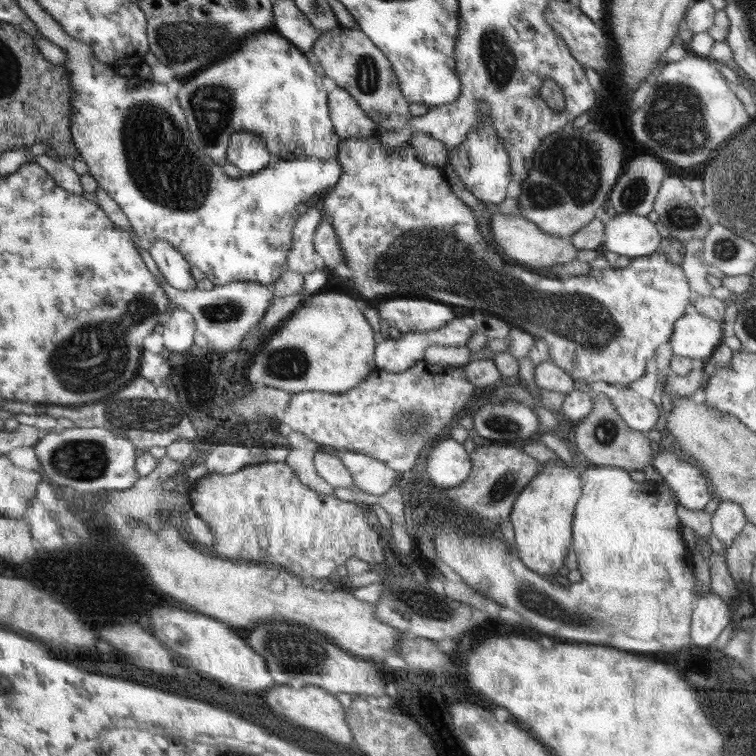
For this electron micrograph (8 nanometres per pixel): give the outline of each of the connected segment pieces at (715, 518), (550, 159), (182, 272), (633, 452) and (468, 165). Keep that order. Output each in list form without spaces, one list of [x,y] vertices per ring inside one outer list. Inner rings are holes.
[[[721,501],[714,514],[711,514],[711,532],[727,548],[742,532],[746,522],[747,518],[739,504],[732,501]]]
[[[570,124],[542,139],[534,165],[520,185],[519,212],[550,236],[571,237],[601,214],[626,162],[626,150],[610,130],[582,132]]]
[[[154,240],[149,248],[160,274],[166,282],[176,290],[196,289],[196,280],[192,277],[190,265],[176,248],[170,246],[165,240]]]
[[[588,390],[594,399],[593,411],[580,422],[574,422],[571,440],[575,449],[582,452],[592,466],[614,467],[632,470],[644,470],[652,462],[652,446],[648,435],[640,436],[640,432],[630,429],[622,416],[614,408],[613,401],[606,395]]]
[[[488,103],[479,104],[479,121],[458,147],[450,149],[450,164],[463,186],[466,186],[476,198],[490,204],[500,204],[506,198],[508,184],[512,182],[512,173],[505,141],[493,127],[489,112],[491,110]]]

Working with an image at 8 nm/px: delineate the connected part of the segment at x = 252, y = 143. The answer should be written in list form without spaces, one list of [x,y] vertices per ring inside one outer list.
[[[240,131],[229,140],[228,162],[237,166],[242,175],[266,168],[272,155],[264,139],[253,132]]]

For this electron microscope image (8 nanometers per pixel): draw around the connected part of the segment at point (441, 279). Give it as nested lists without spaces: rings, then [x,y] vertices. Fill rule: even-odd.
[[[375,134],[368,138],[348,138],[341,141],[338,150],[338,163],[341,164],[342,174],[332,188],[332,191],[325,196],[323,201],[323,210],[327,212],[328,218],[332,220],[333,227],[337,232],[340,246],[346,257],[346,265],[349,266],[354,275],[350,278],[350,288],[358,294],[359,298],[364,300],[382,300],[382,298],[398,297],[416,297],[417,299],[432,299],[447,305],[466,306],[474,310],[487,310],[492,314],[505,320],[509,325],[510,320],[510,302],[512,302],[512,314],[514,314],[514,302],[516,302],[516,312],[522,322],[536,322],[536,324],[513,324],[529,333],[532,333],[537,339],[545,339],[549,344],[549,354],[551,361],[559,368],[562,368],[572,379],[580,379],[589,386],[595,382],[605,382],[610,384],[621,384],[629,386],[630,382],[638,380],[644,370],[648,360],[654,356],[654,352],[658,350],[660,344],[666,344],[672,338],[673,331],[676,330],[676,322],[681,319],[686,312],[686,306],[692,304],[690,300],[690,286],[684,275],[681,264],[675,263],[666,253],[657,252],[653,255],[642,255],[641,257],[632,257],[630,262],[622,268],[607,267],[606,269],[592,269],[586,275],[572,276],[566,280],[558,280],[558,278],[544,278],[538,276],[526,268],[518,268],[518,266],[508,266],[500,254],[496,254],[496,246],[492,248],[480,234],[480,228],[470,206],[466,206],[458,196],[454,196],[454,192],[450,190],[444,174],[438,170],[436,166],[430,166],[422,162],[416,156],[415,150],[409,145],[409,141],[394,150],[387,150],[379,141],[379,137]]]

